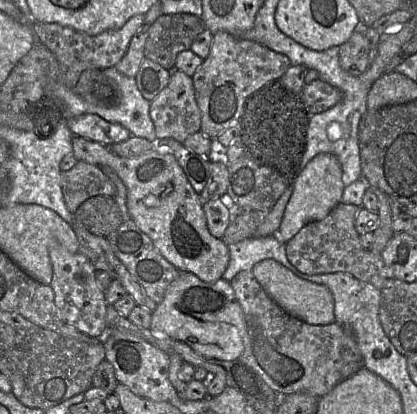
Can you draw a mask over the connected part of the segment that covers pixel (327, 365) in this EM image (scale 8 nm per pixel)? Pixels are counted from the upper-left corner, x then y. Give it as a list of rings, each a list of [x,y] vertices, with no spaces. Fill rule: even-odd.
[[[252,270],[238,273],[230,284],[235,292],[246,322],[245,348],[240,361],[253,369],[277,394],[308,393],[322,398],[342,381],[342,346],[345,329],[337,324],[312,325],[286,313],[260,286]]]

